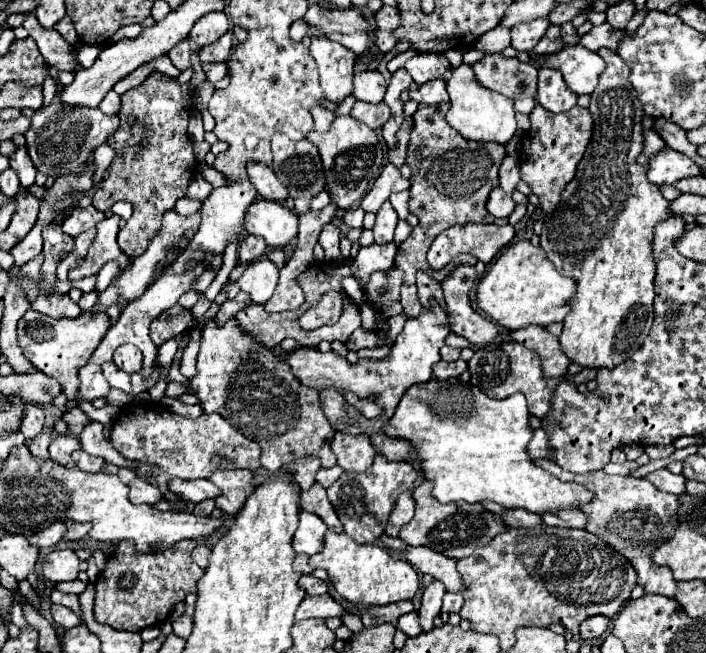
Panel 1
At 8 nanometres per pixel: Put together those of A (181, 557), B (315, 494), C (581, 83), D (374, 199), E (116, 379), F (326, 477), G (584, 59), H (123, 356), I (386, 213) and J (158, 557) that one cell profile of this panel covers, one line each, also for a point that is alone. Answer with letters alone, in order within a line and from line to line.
A J
B
C G
D
E
F
H
I

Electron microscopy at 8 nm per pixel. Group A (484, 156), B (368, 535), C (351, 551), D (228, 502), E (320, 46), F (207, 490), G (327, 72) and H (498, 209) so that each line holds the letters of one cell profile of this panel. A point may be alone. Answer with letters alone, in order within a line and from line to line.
A
B
C
D
E G
F
H

